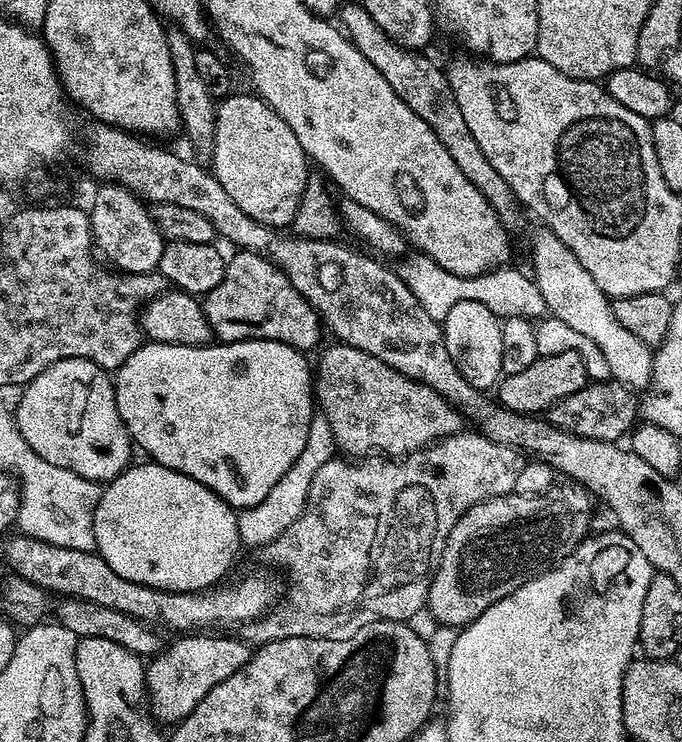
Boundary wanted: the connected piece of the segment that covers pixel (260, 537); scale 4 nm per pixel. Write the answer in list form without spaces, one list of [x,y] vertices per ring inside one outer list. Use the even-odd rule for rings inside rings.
[[[323,414],[313,415],[312,421],[308,424],[308,437],[306,446],[302,446],[302,454],[298,454],[298,459],[282,478],[278,478],[278,486],[258,502],[258,506],[239,509],[236,521],[238,522],[238,534],[240,543],[245,549],[263,549],[264,545],[274,542],[287,528],[294,526],[294,522],[302,514],[306,506],[306,498],[310,494],[310,482],[314,482],[314,474],[326,466],[334,458],[337,451],[336,439],[330,428],[330,422]]]

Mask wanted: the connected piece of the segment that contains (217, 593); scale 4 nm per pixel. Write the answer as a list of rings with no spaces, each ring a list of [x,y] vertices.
[[[15,534],[5,535],[4,560],[12,567],[17,576],[34,582],[39,588],[49,593],[59,594],[64,598],[98,602],[98,606],[110,606],[110,610],[122,610],[136,620],[165,624],[173,628],[176,634],[196,634],[201,630],[224,630],[227,624],[239,626],[250,620],[257,620],[277,603],[273,584],[262,576],[248,576],[236,580],[233,584],[225,583],[211,590],[202,592],[164,592],[160,588],[151,588],[138,582],[114,574],[110,566],[95,551],[83,552],[59,548],[36,540],[32,536]]]

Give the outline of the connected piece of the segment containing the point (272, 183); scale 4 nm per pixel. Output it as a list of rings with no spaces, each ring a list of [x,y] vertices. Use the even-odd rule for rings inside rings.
[[[233,94],[219,101],[210,171],[218,182],[222,182],[222,190],[226,190],[230,198],[234,198],[234,203],[247,216],[268,225],[273,230],[284,230],[296,217],[296,211],[310,175],[310,169],[308,169],[310,161],[304,155],[298,138],[294,138],[294,130],[290,130],[290,126],[286,126],[284,119],[266,101],[261,100],[259,95],[251,95]]]

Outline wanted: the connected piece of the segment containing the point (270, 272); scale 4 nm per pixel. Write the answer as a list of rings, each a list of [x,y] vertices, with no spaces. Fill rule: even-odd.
[[[233,251],[233,256],[224,265],[224,277],[212,292],[207,293],[202,307],[212,327],[213,337],[220,342],[234,340],[277,340],[289,344],[299,352],[311,353],[311,348],[320,340],[322,321],[319,312],[284,277],[284,273],[272,263],[267,255],[258,252]]]

